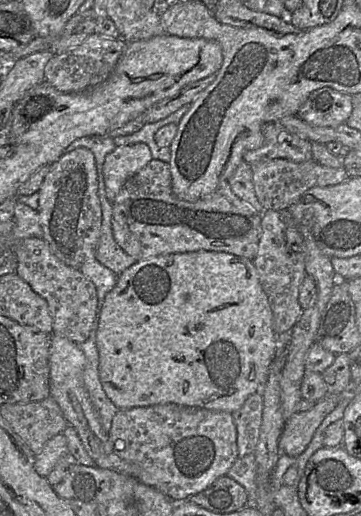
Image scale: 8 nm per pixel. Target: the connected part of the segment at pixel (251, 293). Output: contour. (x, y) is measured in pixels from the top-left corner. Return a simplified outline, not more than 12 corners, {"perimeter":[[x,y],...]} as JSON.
{"perimeter":[[140,260],[106,294],[119,410],[232,414],[278,354],[253,262]]}

